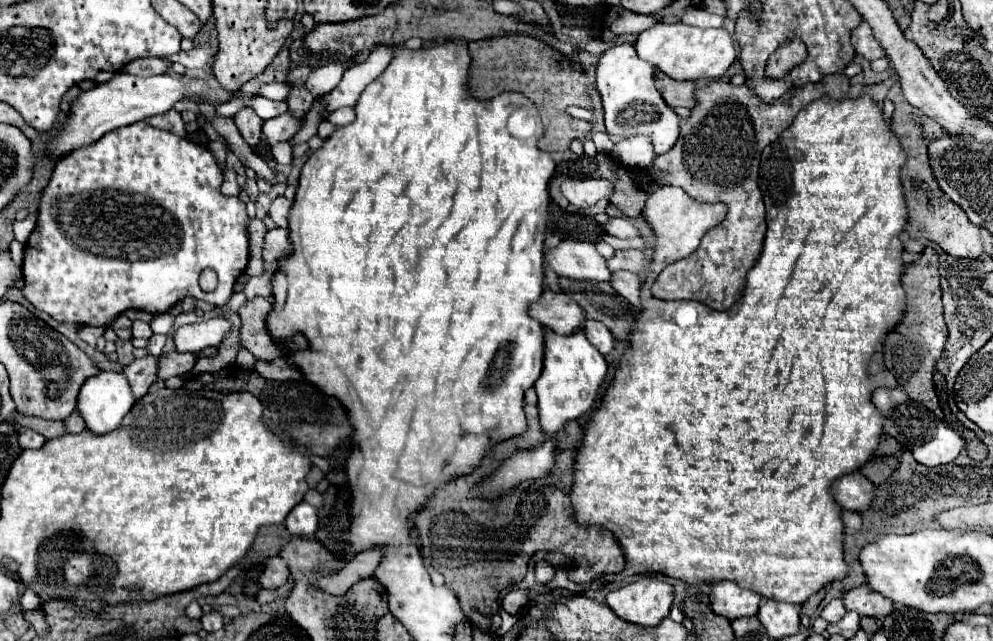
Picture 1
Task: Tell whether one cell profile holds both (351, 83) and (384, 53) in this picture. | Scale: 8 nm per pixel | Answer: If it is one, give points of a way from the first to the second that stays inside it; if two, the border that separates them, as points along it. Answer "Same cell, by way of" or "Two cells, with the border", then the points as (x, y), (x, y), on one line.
Same cell, by way of (369, 67)

